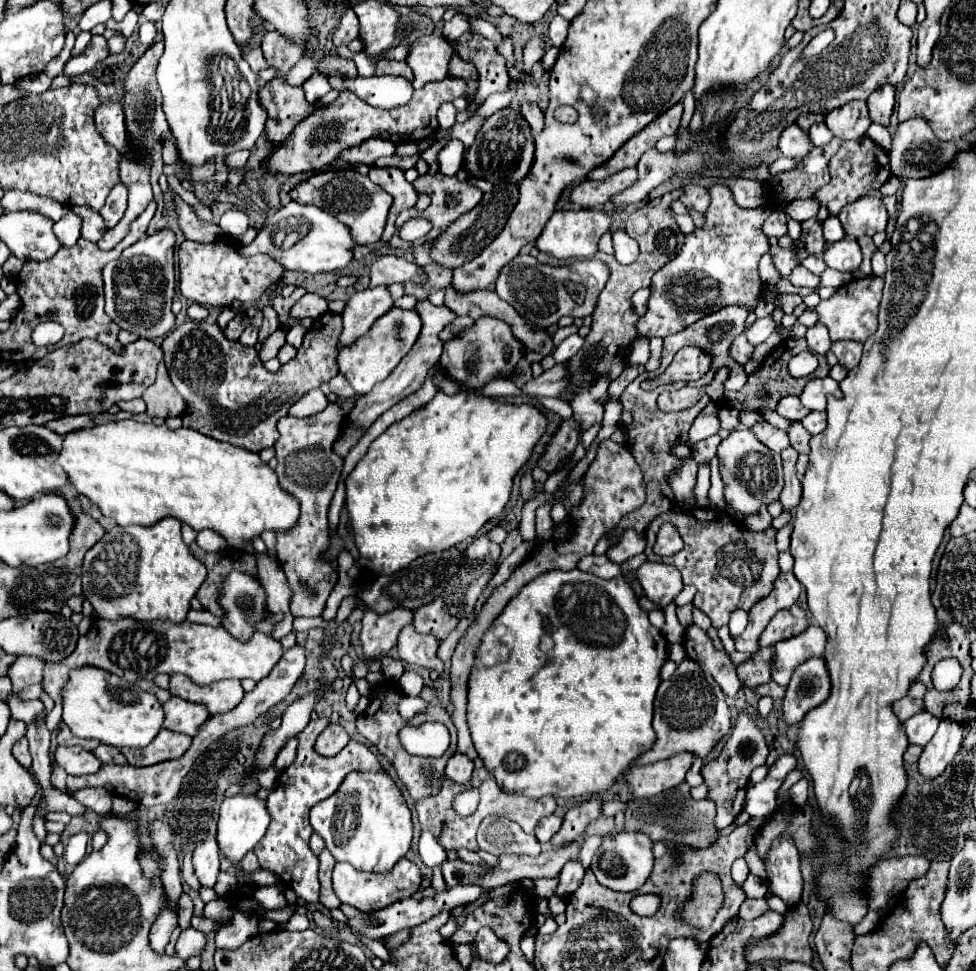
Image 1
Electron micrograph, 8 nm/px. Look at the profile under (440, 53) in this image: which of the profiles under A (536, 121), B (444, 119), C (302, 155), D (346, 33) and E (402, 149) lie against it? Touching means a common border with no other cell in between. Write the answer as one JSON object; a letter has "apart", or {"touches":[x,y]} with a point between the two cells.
{"A":"apart","B":"apart","C":{"touches":[431,82]},"D":"apart","E":"apart"}

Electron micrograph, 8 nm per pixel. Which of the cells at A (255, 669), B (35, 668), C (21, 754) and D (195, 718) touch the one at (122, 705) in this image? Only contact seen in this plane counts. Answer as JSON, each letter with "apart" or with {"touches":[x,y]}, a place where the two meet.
{"A":{"touches":[88,666]},"B":"apart","C":"apart","D":{"touches":[164,715]}}

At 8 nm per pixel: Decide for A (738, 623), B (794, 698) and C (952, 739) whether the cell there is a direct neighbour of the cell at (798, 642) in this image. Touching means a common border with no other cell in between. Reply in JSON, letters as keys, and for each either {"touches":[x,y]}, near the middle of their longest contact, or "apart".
{"A":"apart","B":{"touches":[801,664]},"C":"apart"}

